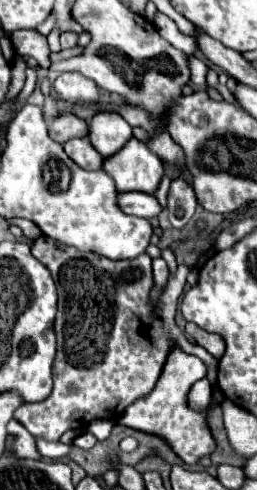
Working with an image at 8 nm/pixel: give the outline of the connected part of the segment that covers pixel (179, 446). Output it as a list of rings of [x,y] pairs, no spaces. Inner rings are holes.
[[[178,344],[172,346],[170,352],[168,352],[168,358],[166,358],[166,364],[162,368],[162,374],[160,374],[156,386],[152,388],[152,392],[146,394],[144,398],[138,398],[136,402],[132,402],[128,406],[128,412],[124,412],[118,422],[124,424],[124,426],[130,426],[130,428],[150,432],[150,434],[158,434],[158,436],[166,438],[170,442],[170,446],[174,448],[174,452],[186,464],[196,464],[202,456],[210,456],[216,448],[212,430],[208,426],[208,418],[210,418],[212,410],[218,406],[216,392],[212,392],[210,404],[202,410],[194,410],[188,404],[188,394],[190,394],[192,384],[206,376],[206,365],[198,356],[192,356],[192,354],[184,352]]]

